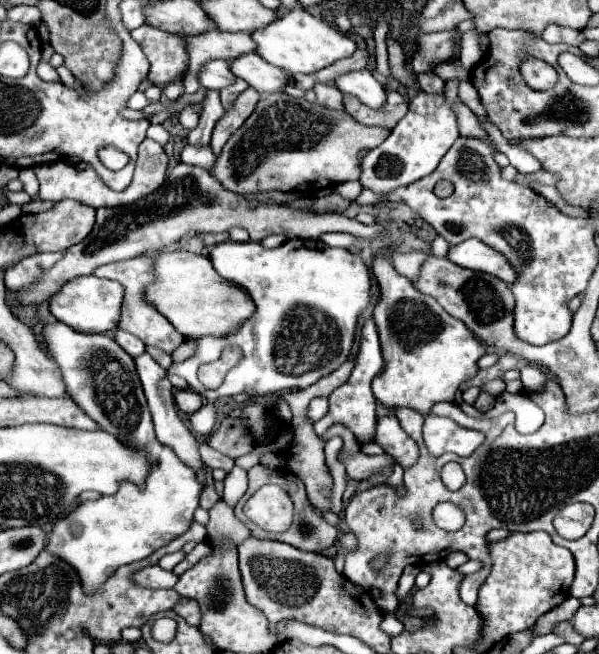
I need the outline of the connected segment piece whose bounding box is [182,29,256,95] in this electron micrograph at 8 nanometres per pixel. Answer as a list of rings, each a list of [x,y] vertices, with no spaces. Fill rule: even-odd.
[[[204,31],[202,35],[186,35],[186,47],[190,47],[190,67],[182,77],[184,95],[196,93],[200,83],[196,79],[198,69],[212,59],[236,59],[244,53],[256,51],[256,43],[246,33],[224,33],[224,31]]]

